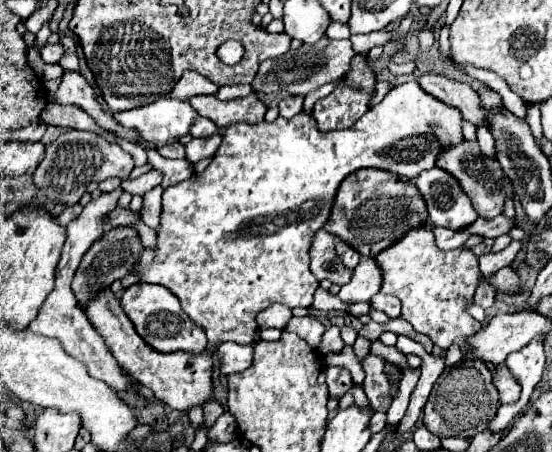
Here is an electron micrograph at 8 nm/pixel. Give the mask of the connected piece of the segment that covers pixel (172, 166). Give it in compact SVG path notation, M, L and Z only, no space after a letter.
M147 150L147 156L149 156L149 164L163 172L161 186L164 189L178 184L183 179L189 179L189 176L193 174L193 164L189 164L187 158L183 158L183 160L167 160L167 158L161 158L157 154L157 150Z

